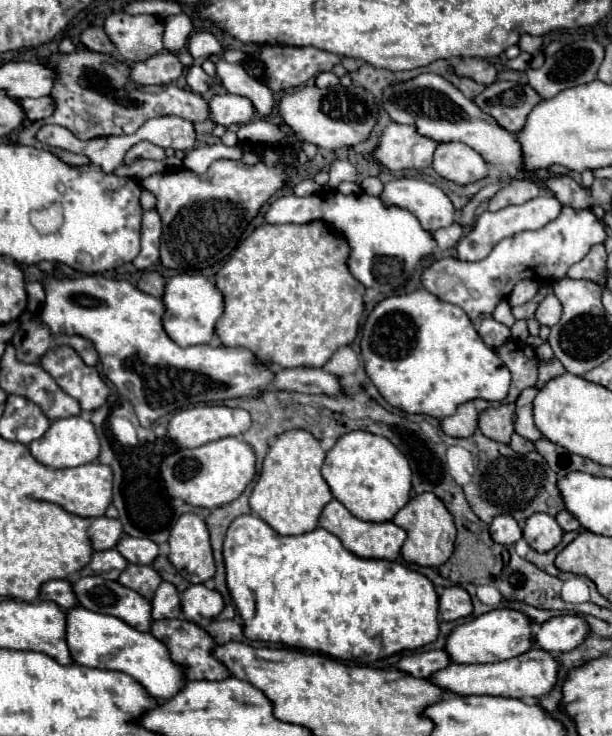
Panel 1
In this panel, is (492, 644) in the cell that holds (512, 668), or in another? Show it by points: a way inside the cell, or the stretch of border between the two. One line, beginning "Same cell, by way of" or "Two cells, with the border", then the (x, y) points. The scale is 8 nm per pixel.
Two cells, with the border (452, 662), (460, 664), (496, 663), (518, 657), (534, 646)

